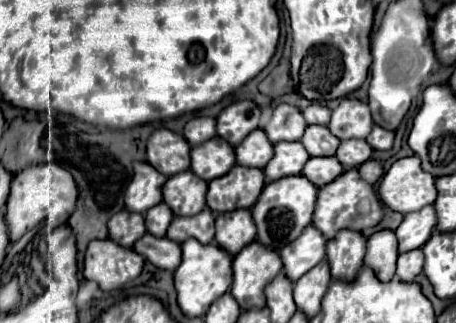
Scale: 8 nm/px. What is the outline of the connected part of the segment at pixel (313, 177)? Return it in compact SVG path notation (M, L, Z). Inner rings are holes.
M335 155L309 157L303 167L303 175L317 187L323 187L327 181L333 181L339 173L343 173L343 165L337 161Z

